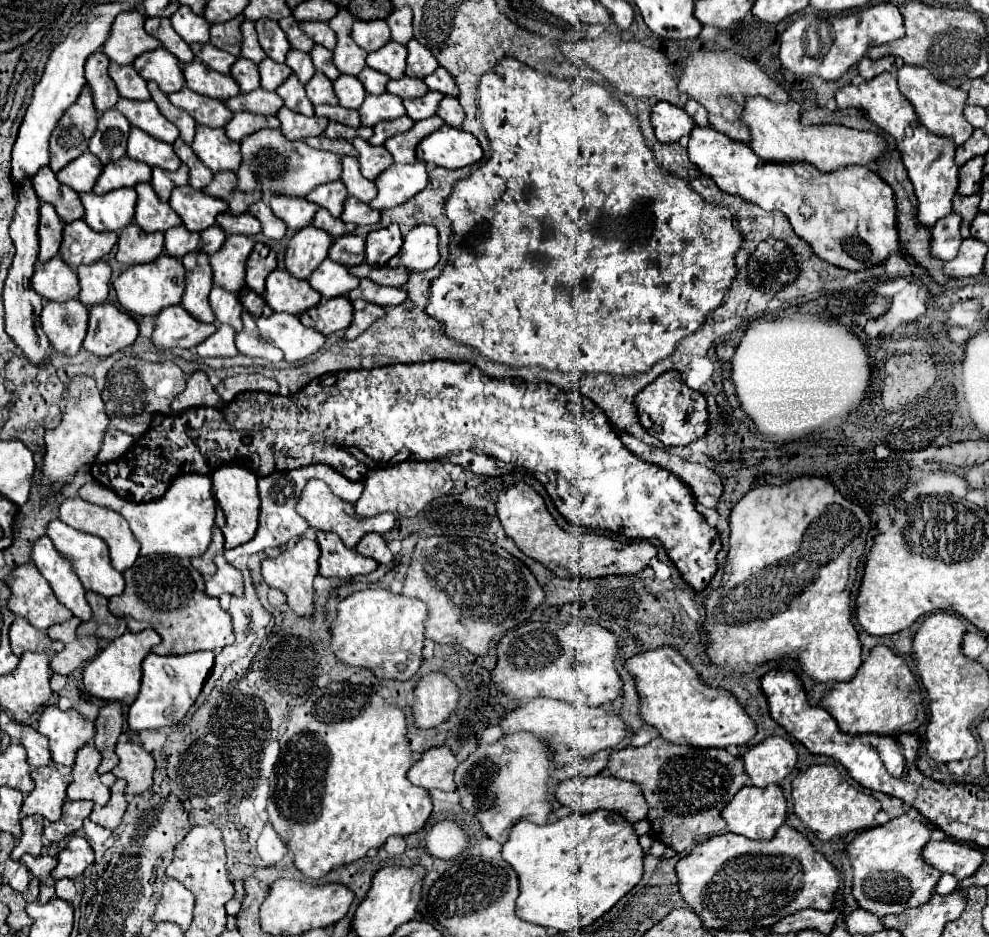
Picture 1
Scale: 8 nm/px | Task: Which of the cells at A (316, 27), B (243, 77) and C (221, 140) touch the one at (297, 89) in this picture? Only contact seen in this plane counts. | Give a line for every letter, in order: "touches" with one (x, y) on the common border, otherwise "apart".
A: apart
B: apart
C: apart

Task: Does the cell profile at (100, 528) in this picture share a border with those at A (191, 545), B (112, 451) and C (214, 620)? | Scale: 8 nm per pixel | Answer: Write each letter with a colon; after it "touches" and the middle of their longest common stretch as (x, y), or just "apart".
A: touches (119, 514)
B: apart
C: touches (131, 565)

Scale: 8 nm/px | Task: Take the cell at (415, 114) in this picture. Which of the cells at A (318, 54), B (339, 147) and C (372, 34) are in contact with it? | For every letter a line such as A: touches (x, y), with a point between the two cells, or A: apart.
A: apart
B: apart
C: apart

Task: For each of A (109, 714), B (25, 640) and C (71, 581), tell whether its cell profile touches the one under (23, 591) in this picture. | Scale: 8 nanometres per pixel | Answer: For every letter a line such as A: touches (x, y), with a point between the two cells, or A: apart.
A: apart
B: touches (31, 624)
C: touches (51, 588)

